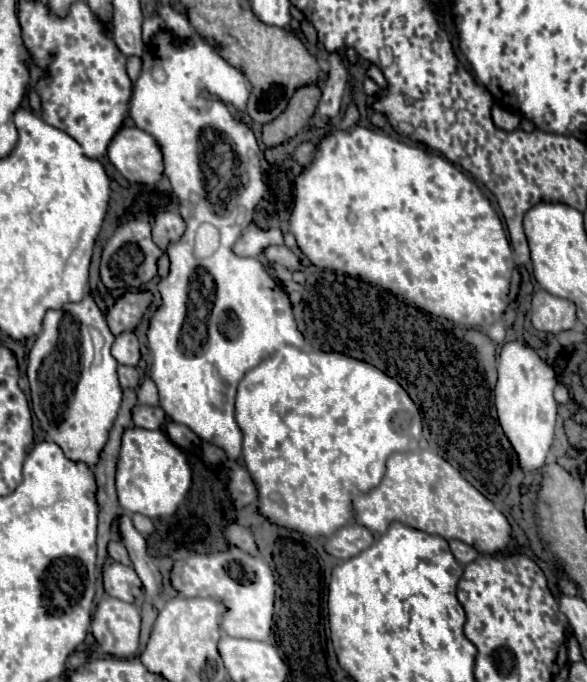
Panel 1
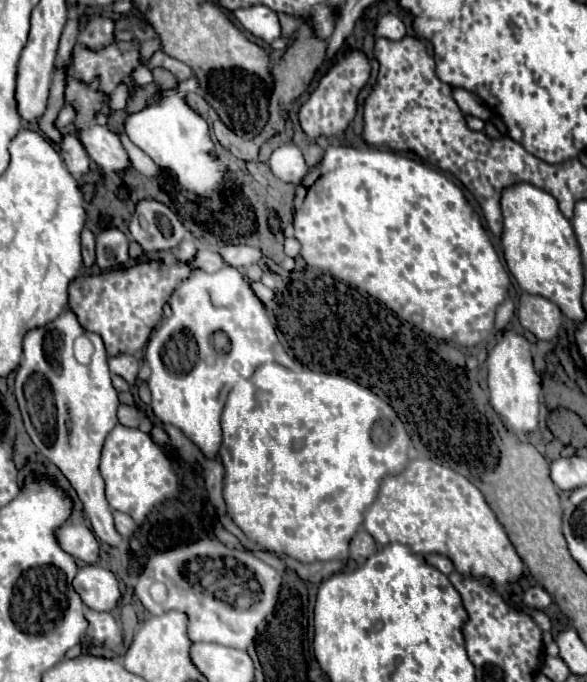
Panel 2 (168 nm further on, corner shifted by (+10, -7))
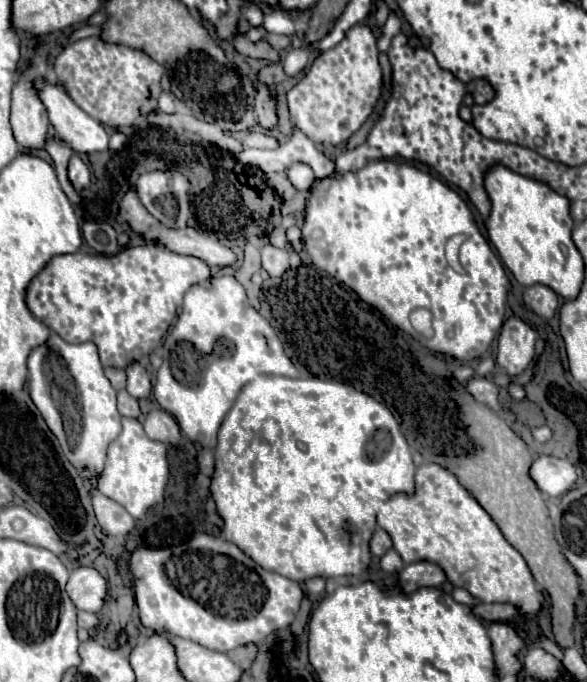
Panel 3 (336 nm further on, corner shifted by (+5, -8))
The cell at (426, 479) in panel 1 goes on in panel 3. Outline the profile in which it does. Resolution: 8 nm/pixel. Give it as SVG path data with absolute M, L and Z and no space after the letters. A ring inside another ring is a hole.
M421 464L415 476L417 492L413 496L395 494L377 510L377 524L385 528L395 550L405 564L427 560L445 572L455 588L465 588L481 602L513 604L521 620L541 612L543 594L537 588L523 556L505 540L491 516L457 482L457 478L437 466Z

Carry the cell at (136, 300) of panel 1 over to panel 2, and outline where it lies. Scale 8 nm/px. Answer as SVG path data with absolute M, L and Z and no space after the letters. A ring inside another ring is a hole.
M198 251L194 263L186 265L158 265L158 263L138 263L136 267L126 267L122 271L104 271L100 275L78 277L70 283L70 303L78 321L86 331L98 333L106 345L108 355L136 353L142 349L150 337L150 331L162 317L162 307L170 297L170 291L190 275L192 265L202 267L210 273L218 271L224 261L218 251Z

